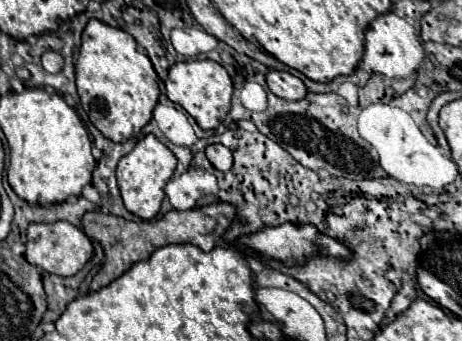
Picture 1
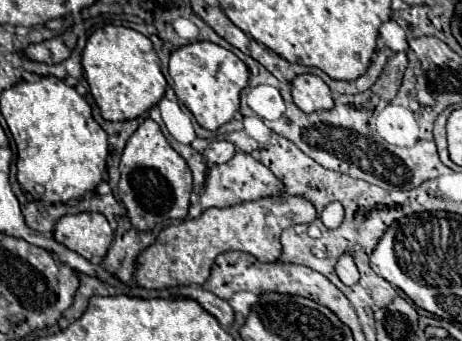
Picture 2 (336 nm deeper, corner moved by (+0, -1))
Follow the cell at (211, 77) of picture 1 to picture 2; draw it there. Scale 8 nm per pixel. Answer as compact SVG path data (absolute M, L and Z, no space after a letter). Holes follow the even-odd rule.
M193 41L171 53L169 75L173 79L173 91L177 99L193 113L203 129L215 131L229 123L239 111L239 95L247 85L249 69L229 49L211 41Z

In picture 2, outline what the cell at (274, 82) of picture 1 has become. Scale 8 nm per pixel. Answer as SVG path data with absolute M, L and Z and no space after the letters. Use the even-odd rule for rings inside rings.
M299 75L293 79L293 101L295 105L305 111L321 111L321 109L333 109L333 97L331 89L325 85L325 81L317 75Z

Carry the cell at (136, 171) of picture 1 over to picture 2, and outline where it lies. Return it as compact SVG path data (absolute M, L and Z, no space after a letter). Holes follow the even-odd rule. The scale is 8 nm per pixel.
M147 117L139 129L129 137L121 155L119 199L127 209L127 219L137 231L151 231L157 223L185 219L189 211L189 197L193 191L193 177L187 161L167 143L161 127Z

